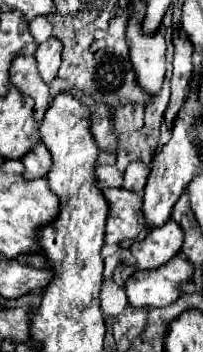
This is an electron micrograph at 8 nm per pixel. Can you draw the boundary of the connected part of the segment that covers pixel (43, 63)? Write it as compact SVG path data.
M53 36L47 38L37 46L35 58L37 58L37 66L43 82L49 84L57 76L57 70L61 66L61 42Z

